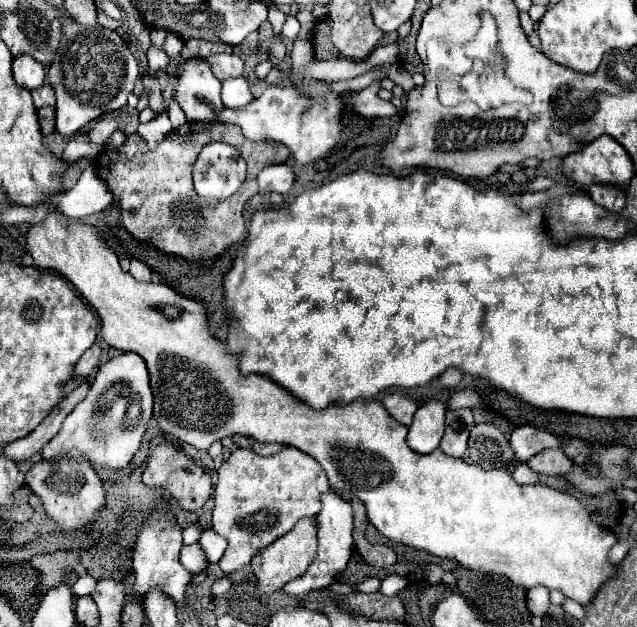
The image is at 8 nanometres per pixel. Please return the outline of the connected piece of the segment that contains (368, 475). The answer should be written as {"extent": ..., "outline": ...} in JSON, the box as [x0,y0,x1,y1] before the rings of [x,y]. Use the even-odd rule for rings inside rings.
{"extent":[27,211,617,607],"outline":[[[53,211],[43,223],[29,227],[27,247],[37,267],[61,273],[93,305],[101,319],[101,337],[105,343],[119,351],[133,351],[145,359],[155,397],[153,417],[165,433],[199,451],[209,451],[215,441],[235,433],[261,443],[293,445],[321,463],[331,487],[349,491],[363,501],[369,521],[383,537],[423,549],[435,557],[457,559],[459,565],[477,573],[503,575],[523,589],[537,585],[549,591],[559,589],[565,597],[587,607],[601,585],[617,573],[617,565],[609,561],[609,551],[617,543],[615,535],[593,523],[589,511],[573,495],[543,483],[519,485],[505,469],[485,471],[475,463],[449,457],[441,449],[419,455],[405,443],[407,427],[397,423],[379,401],[357,399],[345,407],[329,405],[323,411],[315,411],[263,375],[241,379],[237,359],[229,357],[225,343],[209,333],[203,303],[181,297],[165,283],[135,281],[119,267],[117,255],[93,227],[75,223]]]}

